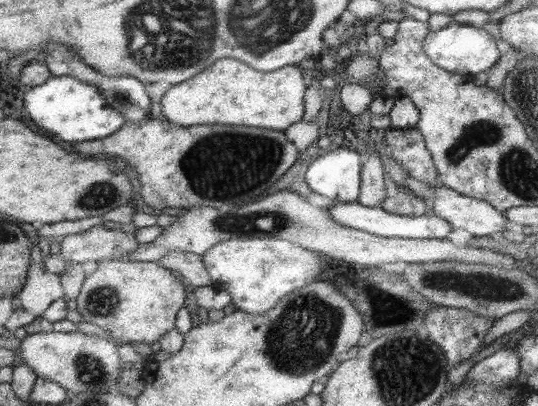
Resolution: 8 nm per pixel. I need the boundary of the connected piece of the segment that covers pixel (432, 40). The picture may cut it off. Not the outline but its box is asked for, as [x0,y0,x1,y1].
[421,22,500,75]

